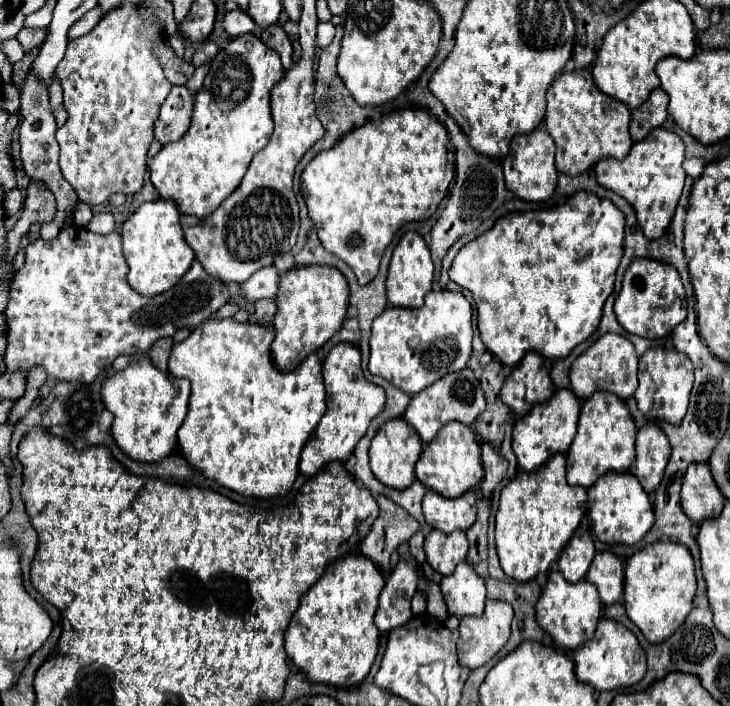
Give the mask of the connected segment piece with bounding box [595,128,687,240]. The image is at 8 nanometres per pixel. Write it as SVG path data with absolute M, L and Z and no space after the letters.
M653 128L653 132L649 132L645 140L633 144L631 152L623 160L605 158L597 162L595 174L597 182L603 188L613 190L633 206L645 238L655 240L665 232L675 214L675 206L687 176L683 170L683 160L685 160L683 140L665 128Z

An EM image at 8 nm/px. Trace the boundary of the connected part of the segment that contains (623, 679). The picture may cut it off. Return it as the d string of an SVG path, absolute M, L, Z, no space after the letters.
M603 618L601 624L597 624L597 632L591 640L587 640L581 648L573 650L573 662L577 680L591 684L595 690L617 690L637 684L647 670L645 652L639 646L633 632L629 632L623 624Z

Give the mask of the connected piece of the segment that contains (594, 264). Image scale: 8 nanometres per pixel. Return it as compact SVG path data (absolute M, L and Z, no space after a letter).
M577 192L575 196L571 196L565 204L561 206L553 206L553 208L545 208L545 210L531 210L531 212L513 212L507 214L503 218L499 218L493 228L489 228L487 232L483 232L479 238L471 240L469 244L465 244L459 254L455 256L451 270L449 270L449 278L453 282L457 282L459 286L471 290L473 300L477 304L477 320L479 320L479 334L483 344L487 346L489 352L495 354L495 358L499 358L499 362L507 364L507 366L515 366L529 350L537 352L543 358L565 358L577 344L585 342L599 326L601 322L601 312L603 312L603 304L605 300L611 296L613 292L613 282L615 282L615 270L621 262L623 256L623 226L625 226L625 216L621 210L617 210L613 206L611 200L603 200L591 192Z

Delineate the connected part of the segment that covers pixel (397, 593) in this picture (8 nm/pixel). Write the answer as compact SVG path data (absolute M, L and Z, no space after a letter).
M399 562L397 568L387 578L387 584L379 598L379 608L375 614L375 624L381 632L391 632L413 618L411 598L417 590L417 574L411 564Z

